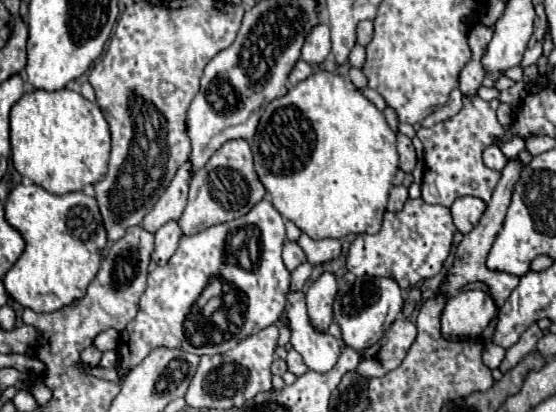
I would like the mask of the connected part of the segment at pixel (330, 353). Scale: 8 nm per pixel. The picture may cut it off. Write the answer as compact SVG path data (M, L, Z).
M289 293L287 295L287 317L291 329L291 345L303 355L305 365L311 371L327 373L335 367L343 347L333 335L317 333L307 319L303 293Z

